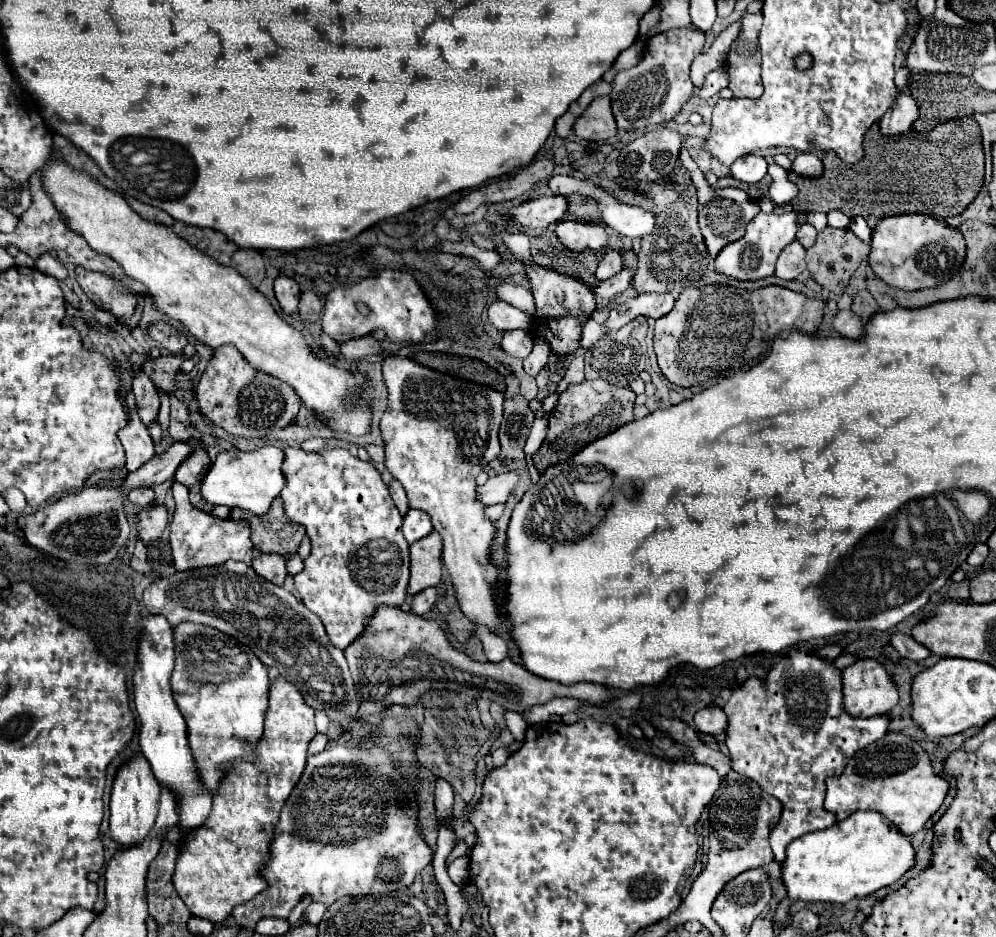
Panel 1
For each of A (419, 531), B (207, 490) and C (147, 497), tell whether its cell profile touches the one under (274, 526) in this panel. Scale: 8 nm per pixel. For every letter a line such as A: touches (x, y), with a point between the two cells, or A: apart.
A: apart
B: touches (255, 514)
C: apart

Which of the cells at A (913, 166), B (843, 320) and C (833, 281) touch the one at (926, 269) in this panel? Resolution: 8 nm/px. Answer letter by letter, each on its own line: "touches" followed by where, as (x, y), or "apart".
A: touches (908, 213)
B: apart
C: touches (868, 253)

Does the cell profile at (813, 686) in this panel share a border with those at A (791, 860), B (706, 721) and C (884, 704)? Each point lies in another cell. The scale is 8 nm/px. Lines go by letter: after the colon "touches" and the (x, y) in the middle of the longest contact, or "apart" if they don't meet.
A: touches (804, 834)
B: touches (726, 719)
C: touches (847, 712)

